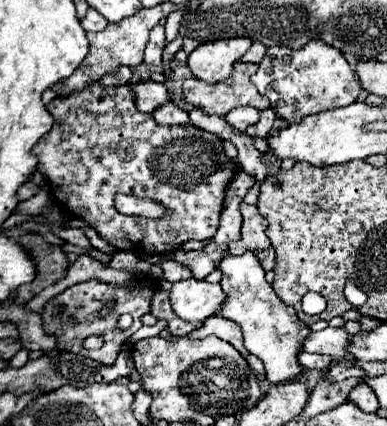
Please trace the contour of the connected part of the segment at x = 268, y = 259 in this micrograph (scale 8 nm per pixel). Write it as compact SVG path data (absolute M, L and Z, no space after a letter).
M268 248L268 250L262 250L262 252L256 252L256 258L260 260L260 264L262 264L262 268L264 268L266 272L274 268L274 258L276 258L274 248Z

